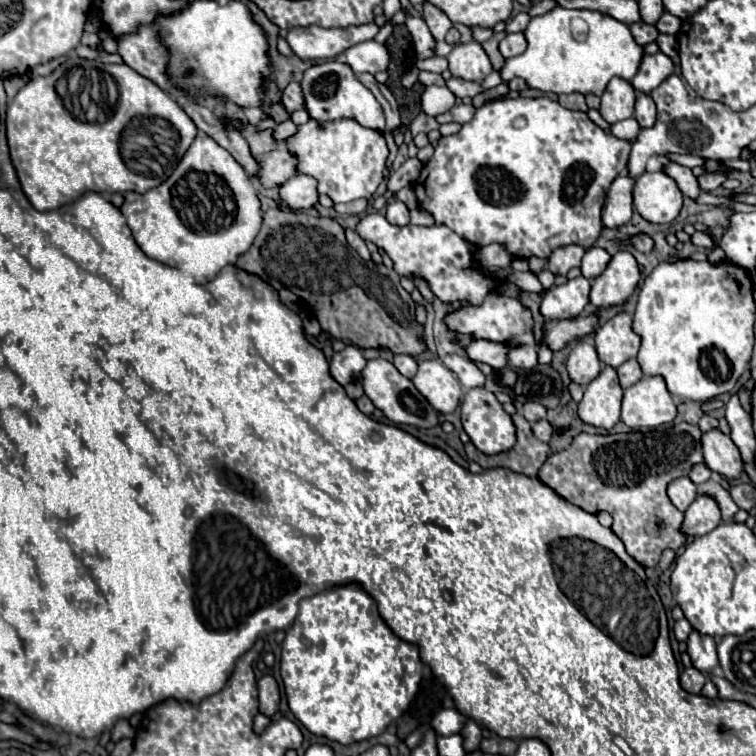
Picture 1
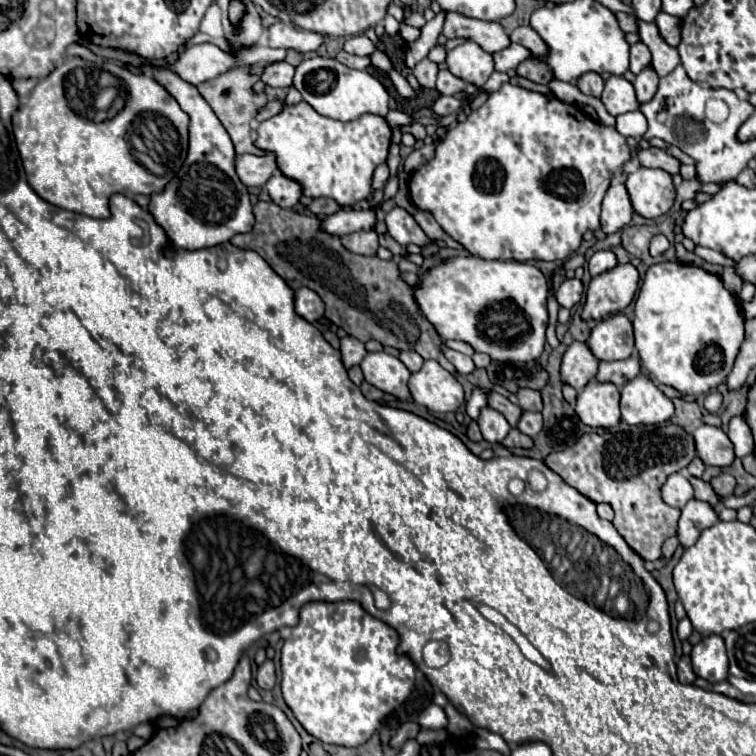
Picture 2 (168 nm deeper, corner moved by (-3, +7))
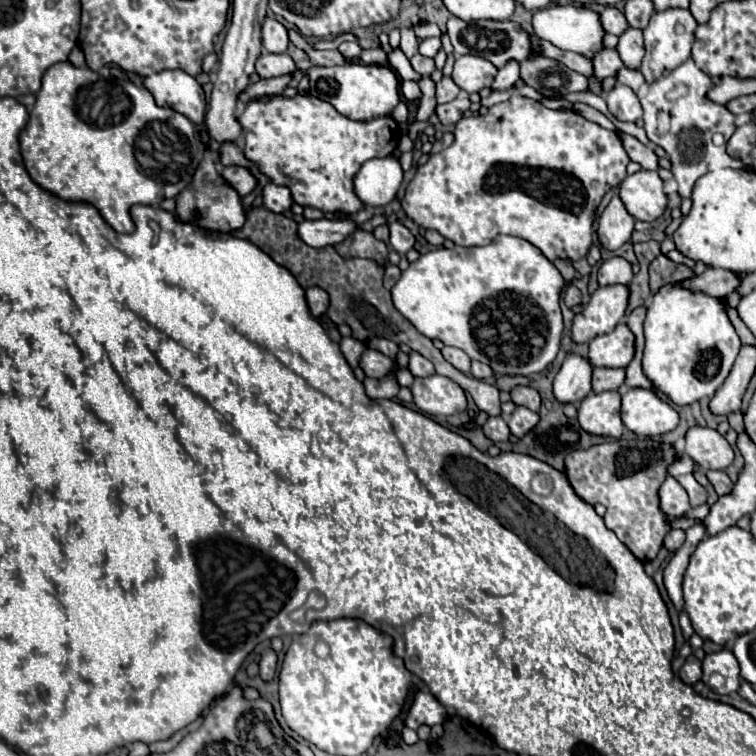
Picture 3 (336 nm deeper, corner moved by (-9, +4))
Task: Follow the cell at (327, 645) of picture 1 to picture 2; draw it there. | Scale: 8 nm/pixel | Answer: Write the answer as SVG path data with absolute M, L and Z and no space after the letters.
M356 601L308 603L300 611L298 625L292 627L290 637L282 645L282 697L300 725L322 743L342 747L364 745L390 713L408 699L414 685L416 665L408 655L398 655L396 645L398 633L368 615Z

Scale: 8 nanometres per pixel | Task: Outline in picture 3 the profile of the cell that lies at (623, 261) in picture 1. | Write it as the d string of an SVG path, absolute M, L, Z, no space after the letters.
M626 284L600 286L582 312L576 314L572 324L574 342L590 342L600 334L608 334L624 318L628 308L630 288Z

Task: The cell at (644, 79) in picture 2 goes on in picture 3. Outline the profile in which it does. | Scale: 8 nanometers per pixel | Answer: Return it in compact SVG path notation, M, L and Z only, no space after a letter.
M680 8L656 12L650 18L650 24L644 30L646 56L644 56L642 66L640 66L640 72L644 74L648 84L658 80L666 70L674 70L674 68L678 68L678 64L682 64L684 60L690 58L690 46L694 40L694 28L696 26L698 26L698 22L694 20L694 16L688 10L680 10Z

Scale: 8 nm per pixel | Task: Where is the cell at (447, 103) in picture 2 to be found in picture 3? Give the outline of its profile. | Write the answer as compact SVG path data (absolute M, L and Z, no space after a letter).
M462 92L458 98L454 98L452 102L446 102L446 104L438 104L436 106L436 114L440 118L440 122L444 126L450 126L450 124L456 124L462 114L470 108L470 100L468 100L468 94Z

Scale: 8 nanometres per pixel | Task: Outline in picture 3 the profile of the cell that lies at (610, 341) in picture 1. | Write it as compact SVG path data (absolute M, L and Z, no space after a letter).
M620 322L612 332L596 336L590 342L588 358L592 366L626 368L634 358L634 334L624 322Z

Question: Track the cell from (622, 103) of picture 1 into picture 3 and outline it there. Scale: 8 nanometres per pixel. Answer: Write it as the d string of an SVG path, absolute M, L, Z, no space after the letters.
M616 84L616 86L606 94L606 104L608 104L608 110L610 110L618 120L636 122L638 118L642 118L640 100L638 100L638 96L634 94L634 90L632 90L630 86Z

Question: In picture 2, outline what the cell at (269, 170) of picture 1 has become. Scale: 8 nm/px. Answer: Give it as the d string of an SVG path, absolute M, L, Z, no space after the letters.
M272 153L266 155L238 155L236 157L236 173L246 187L264 187L268 177L276 171L276 159Z

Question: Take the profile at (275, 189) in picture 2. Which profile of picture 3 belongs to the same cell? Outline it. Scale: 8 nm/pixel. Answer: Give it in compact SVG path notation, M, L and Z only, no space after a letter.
M268 182L264 186L264 206L272 212L288 212L292 208L294 200L290 196L290 188L278 186L274 182Z

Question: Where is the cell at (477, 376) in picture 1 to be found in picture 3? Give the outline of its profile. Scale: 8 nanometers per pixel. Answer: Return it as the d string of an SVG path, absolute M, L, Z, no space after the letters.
M444 346L444 348L442 348L442 354L444 354L444 358L446 358L454 368L458 368L458 370L464 372L464 374L470 374L470 358L466 356L466 352L462 352L460 348Z

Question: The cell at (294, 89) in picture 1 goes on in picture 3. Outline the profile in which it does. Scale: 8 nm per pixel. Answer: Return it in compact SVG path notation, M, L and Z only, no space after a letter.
M264 54L256 62L256 72L260 78L274 78L274 76L284 76L292 74L296 70L296 64L288 54Z

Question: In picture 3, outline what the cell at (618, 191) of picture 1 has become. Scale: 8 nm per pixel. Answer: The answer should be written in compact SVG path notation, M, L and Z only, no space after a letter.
M614 196L600 216L598 224L600 244L608 250L616 250L630 240L632 230L634 230L634 218L628 214L620 196Z

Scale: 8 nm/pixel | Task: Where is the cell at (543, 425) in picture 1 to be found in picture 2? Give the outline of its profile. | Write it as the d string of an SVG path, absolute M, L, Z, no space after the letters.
M522 411L522 417L516 425L524 435L528 437L536 437L536 433L540 433L542 429L542 415L540 413L530 413L530 411Z

